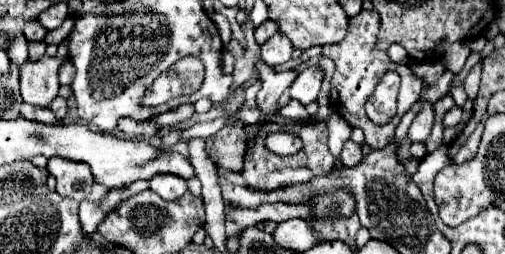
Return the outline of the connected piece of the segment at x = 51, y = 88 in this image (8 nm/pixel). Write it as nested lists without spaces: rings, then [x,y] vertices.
[[[68,38],[58,44],[58,54],[54,58],[44,56],[38,62],[26,62],[20,70],[20,92],[22,100],[32,106],[48,108],[58,96],[58,66],[68,56]]]

